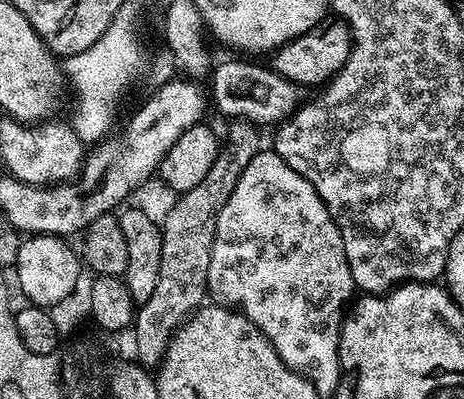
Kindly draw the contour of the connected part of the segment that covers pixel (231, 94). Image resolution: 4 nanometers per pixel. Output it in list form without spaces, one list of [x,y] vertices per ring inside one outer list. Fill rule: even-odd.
[[[225,61],[211,73],[213,81],[213,101],[225,119],[242,117],[253,121],[258,127],[276,126],[294,112],[298,106],[298,86],[283,79],[271,67],[251,65],[247,61]]]

